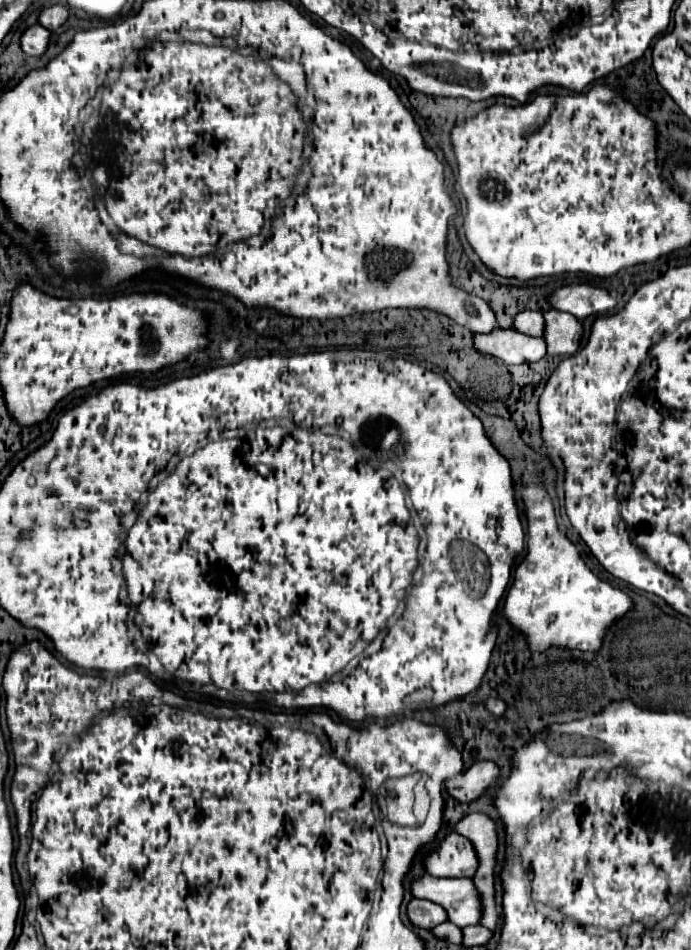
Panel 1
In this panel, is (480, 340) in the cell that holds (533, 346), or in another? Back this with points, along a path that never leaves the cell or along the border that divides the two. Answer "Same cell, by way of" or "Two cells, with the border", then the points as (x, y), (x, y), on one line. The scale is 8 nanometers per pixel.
Same cell, by way of (507, 339)

